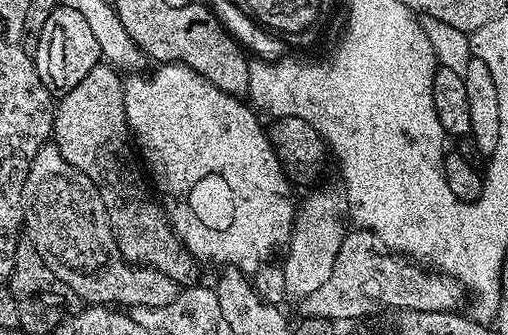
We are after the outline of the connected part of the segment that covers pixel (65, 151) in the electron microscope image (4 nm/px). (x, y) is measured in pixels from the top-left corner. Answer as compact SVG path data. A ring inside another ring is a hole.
M109 64L94 66L92 72L88 72L76 88L72 88L72 92L57 99L52 142L58 147L60 156L72 164L72 168L84 172L84 176L98 185L116 244L129 262L156 268L156 272L172 276L172 280L176 280L182 288L199 281L198 259L186 251L170 227L161 201L152 193L143 171L138 171L130 163L132 135L130 125L126 123L124 78L115 67Z

